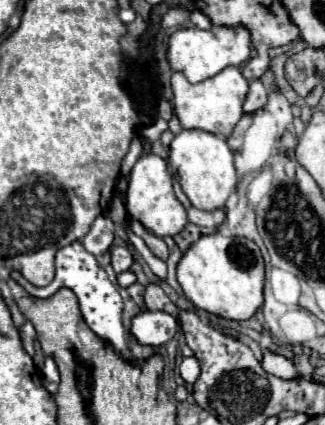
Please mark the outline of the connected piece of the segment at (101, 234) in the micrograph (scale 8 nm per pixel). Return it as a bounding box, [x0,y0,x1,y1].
[82,215,114,257]

